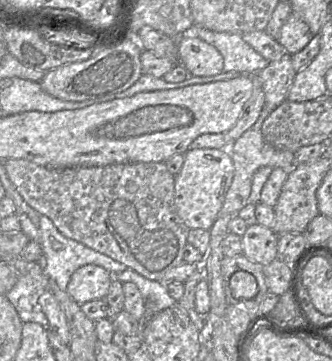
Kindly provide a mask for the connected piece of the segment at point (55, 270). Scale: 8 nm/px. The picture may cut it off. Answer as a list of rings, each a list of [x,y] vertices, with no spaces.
[[[41,215],[39,221],[40,245],[45,256],[45,274],[66,291],[73,272],[86,264],[99,265],[116,274],[128,267],[109,256],[65,237],[49,217]]]

